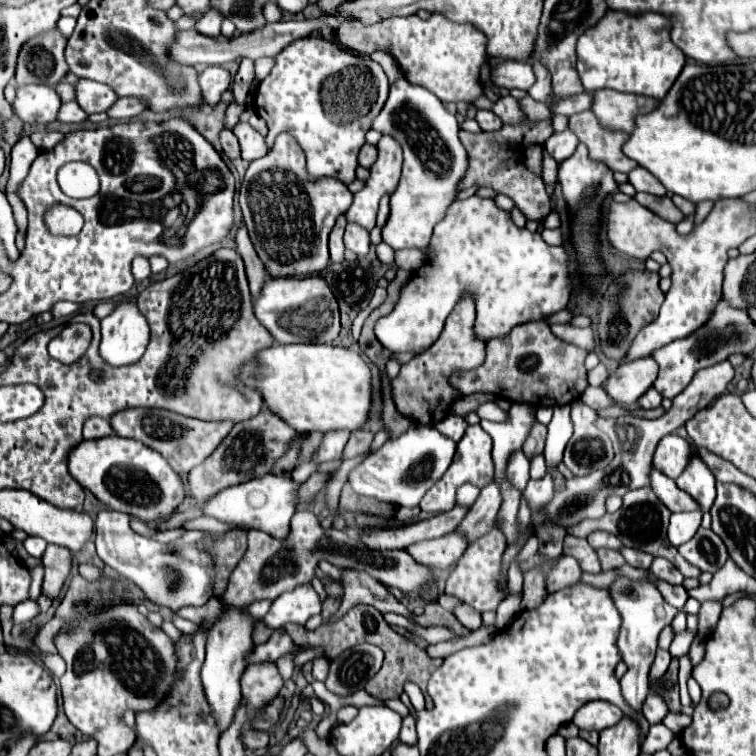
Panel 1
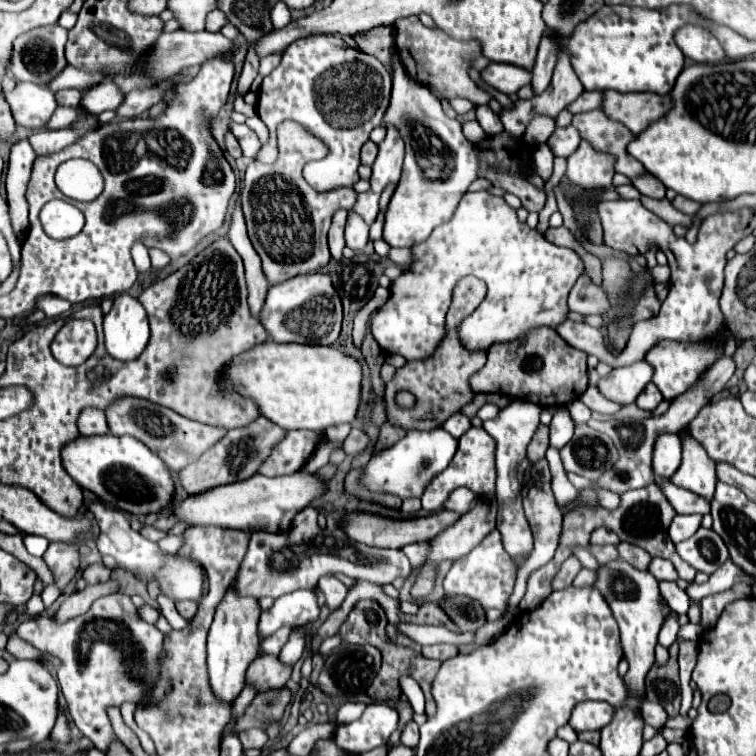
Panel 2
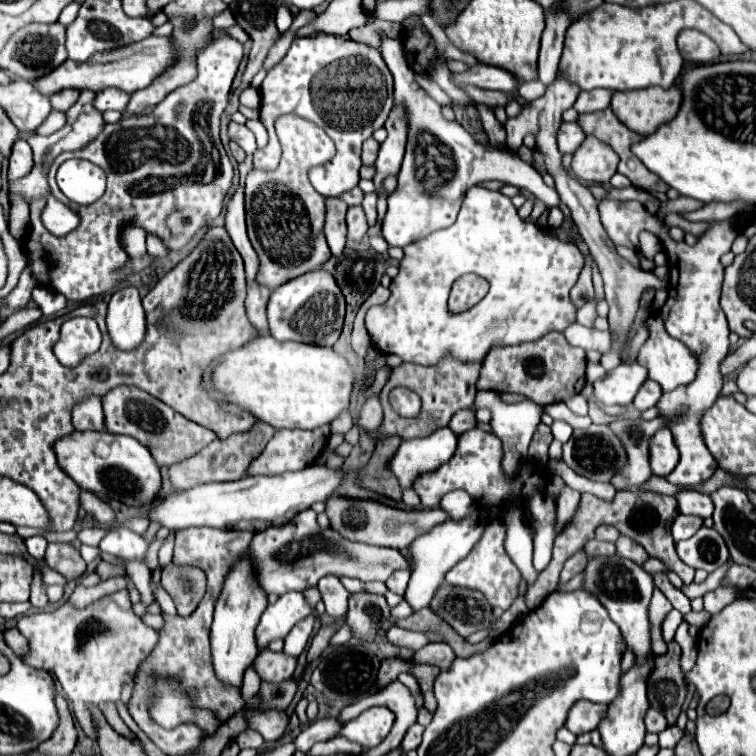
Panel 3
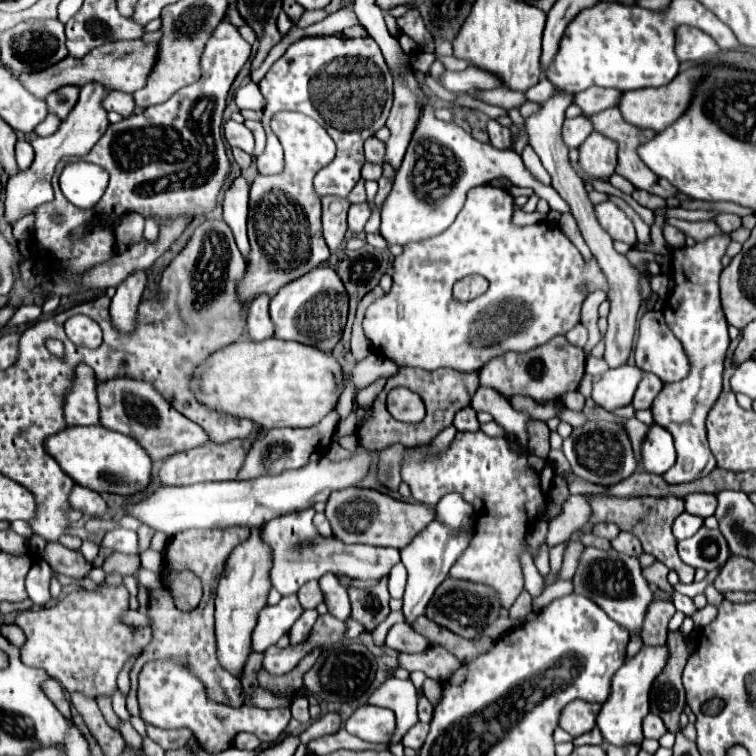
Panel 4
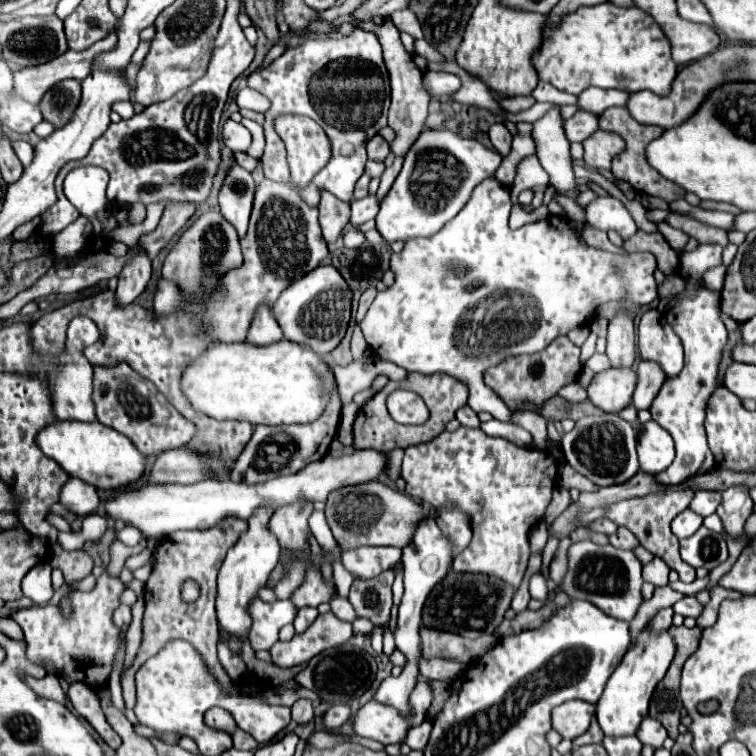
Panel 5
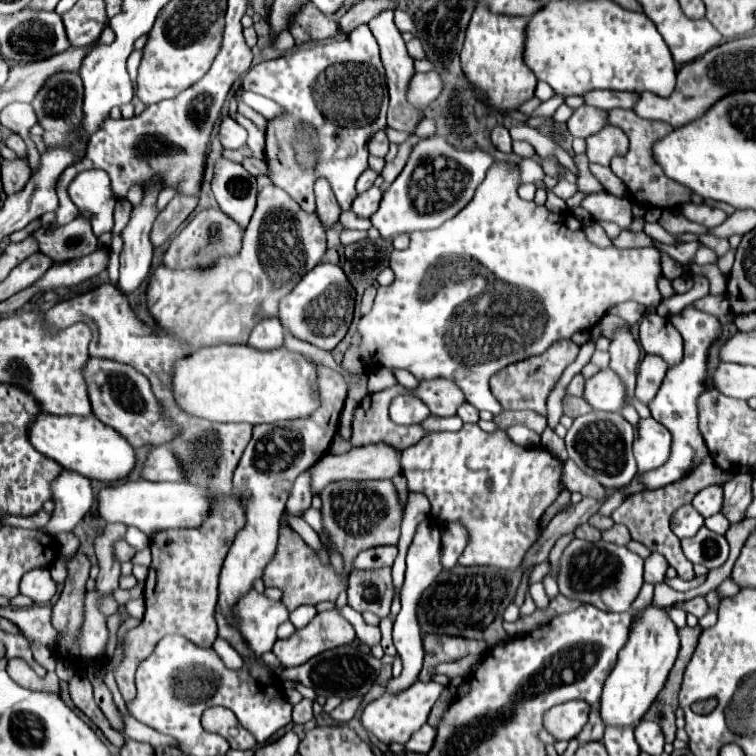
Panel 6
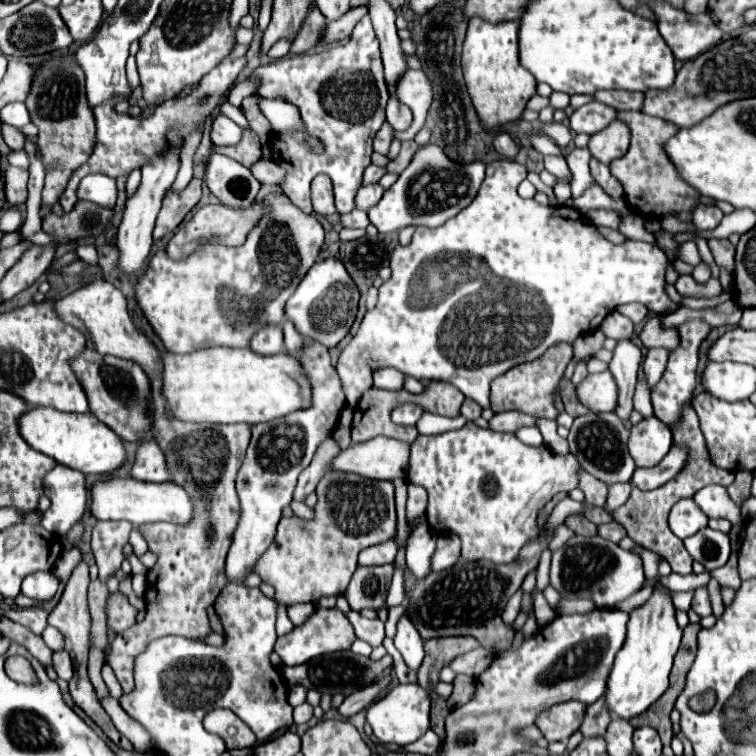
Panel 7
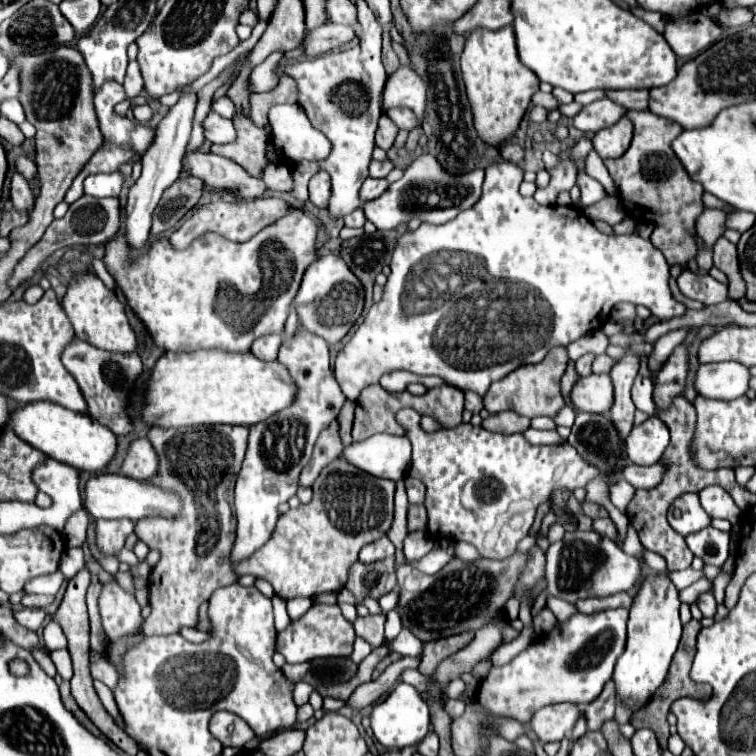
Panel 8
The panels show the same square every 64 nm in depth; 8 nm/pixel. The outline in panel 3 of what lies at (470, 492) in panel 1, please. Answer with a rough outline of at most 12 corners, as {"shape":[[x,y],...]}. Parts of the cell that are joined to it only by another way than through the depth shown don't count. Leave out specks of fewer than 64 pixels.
{"shape":[[454,490],[442,498],[440,508],[460,520],[474,510],[468,492]]}

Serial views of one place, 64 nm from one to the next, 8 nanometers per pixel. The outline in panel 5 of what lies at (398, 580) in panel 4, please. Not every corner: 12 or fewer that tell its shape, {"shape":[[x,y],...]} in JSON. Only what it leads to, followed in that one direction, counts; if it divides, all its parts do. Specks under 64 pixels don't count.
{"shape":[[395,571],[392,585],[393,603],[399,605],[403,596],[403,573]]}

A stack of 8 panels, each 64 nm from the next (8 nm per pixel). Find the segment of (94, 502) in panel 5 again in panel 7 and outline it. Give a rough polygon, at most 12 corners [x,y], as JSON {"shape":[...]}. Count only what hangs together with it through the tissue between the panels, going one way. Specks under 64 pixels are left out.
{"shape":[[58,464],[44,478],[52,506],[40,526],[66,534],[84,516],[82,472]]}

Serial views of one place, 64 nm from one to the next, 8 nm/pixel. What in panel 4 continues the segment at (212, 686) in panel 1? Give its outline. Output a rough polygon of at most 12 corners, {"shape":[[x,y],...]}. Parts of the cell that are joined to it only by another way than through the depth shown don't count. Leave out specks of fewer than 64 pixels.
{"shape":[[260,530],[230,554],[216,592],[216,656],[240,678],[270,592]]}

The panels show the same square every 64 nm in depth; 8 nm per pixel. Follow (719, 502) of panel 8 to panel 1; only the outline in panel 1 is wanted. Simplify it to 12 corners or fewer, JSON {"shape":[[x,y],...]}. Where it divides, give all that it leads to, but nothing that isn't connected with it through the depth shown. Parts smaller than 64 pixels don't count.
{"shape":[[656,466],[650,488],[670,512],[698,510],[690,494]]}

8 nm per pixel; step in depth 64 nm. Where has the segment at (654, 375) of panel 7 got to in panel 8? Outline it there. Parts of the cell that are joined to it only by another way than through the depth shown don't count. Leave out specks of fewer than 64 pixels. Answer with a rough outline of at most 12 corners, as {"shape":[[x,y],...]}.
{"shape":[[688,328],[674,330],[654,344],[648,368],[664,366],[670,352],[686,338]]}

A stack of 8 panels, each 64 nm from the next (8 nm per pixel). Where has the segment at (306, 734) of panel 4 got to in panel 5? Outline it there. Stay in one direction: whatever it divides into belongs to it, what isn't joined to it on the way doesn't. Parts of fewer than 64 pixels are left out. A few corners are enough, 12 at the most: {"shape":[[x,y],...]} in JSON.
{"shape":[[332,706],[322,718],[324,730],[338,730],[348,718],[350,708]]}

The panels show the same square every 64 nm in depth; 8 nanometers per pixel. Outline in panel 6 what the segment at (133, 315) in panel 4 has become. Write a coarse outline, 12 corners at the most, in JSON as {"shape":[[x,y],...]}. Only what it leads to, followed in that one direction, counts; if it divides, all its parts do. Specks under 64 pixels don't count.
{"shape":[[160,188],[144,194],[122,230],[120,282],[132,294],[150,274],[152,244],[148,232],[158,212]]}

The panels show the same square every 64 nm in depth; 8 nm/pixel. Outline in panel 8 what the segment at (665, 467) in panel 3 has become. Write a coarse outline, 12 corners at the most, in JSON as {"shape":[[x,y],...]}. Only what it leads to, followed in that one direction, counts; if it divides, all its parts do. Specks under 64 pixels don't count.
{"shape":[[658,416],[632,428],[626,438],[630,462],[652,466],[670,434]]}

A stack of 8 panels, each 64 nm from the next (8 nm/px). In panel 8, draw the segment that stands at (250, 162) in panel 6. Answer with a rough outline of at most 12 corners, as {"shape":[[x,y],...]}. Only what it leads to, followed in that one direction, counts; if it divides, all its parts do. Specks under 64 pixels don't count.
{"shape":[[268,164],[262,180],[270,190],[292,190],[290,168]]}

